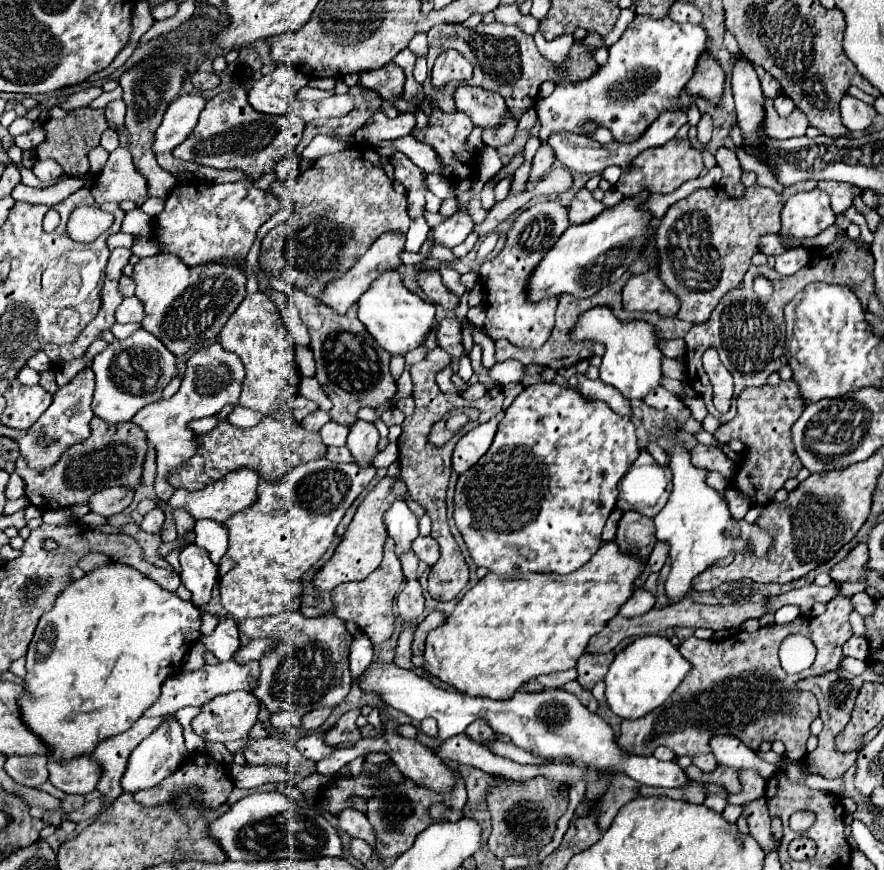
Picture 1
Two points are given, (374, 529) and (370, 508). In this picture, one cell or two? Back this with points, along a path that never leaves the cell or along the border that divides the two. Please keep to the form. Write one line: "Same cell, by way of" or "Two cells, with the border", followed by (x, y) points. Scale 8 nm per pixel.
Same cell, by way of (374, 519)

